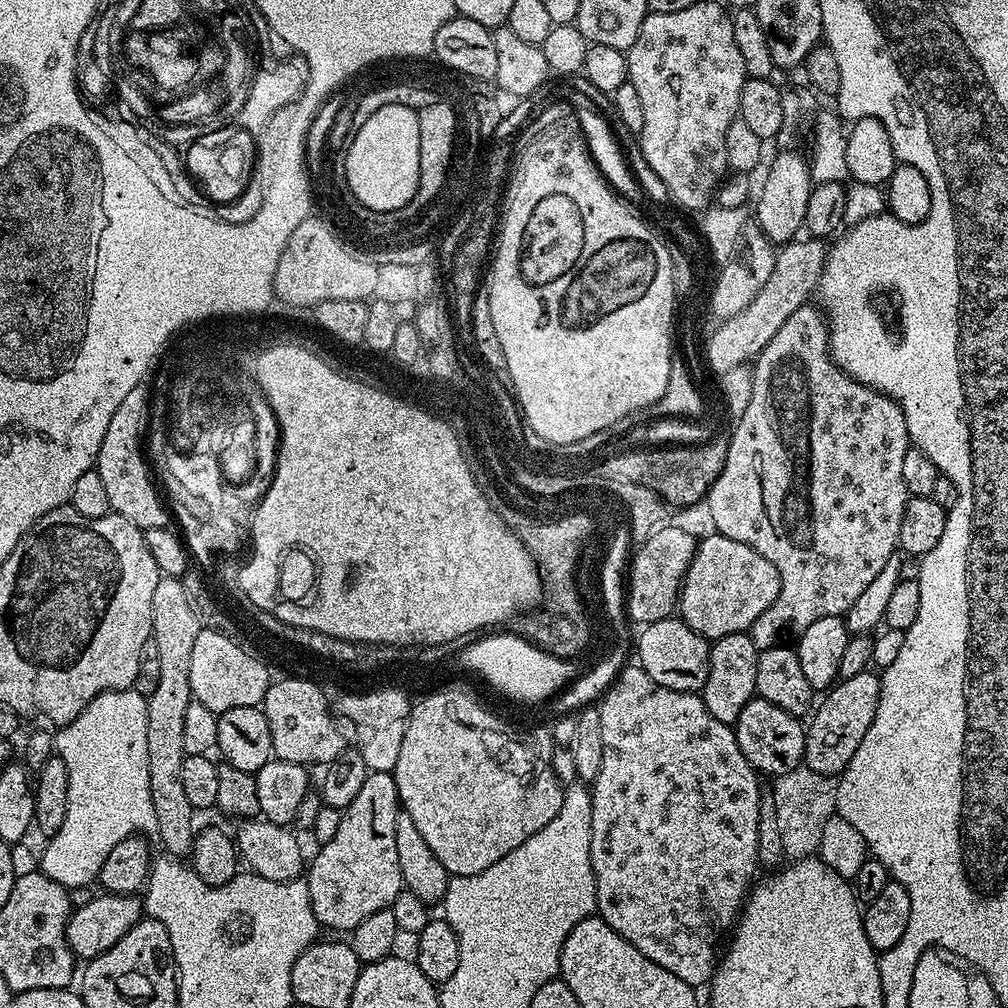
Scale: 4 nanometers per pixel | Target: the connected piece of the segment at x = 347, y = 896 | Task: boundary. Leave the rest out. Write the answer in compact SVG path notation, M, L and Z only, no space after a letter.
M369 771L358 798L354 798L354 802L343 809L334 838L315 849L316 857L313 860L311 857L306 868L310 906L321 929L333 928L336 932L351 933L358 922L362 922L362 918L370 918L370 914L378 914L378 910L391 908L394 898L398 898L404 888L404 879L398 866L398 846L394 842L394 830L401 810L396 780L392 773Z

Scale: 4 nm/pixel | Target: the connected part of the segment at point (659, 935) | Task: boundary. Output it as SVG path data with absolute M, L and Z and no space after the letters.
M628 662L620 669L616 680L607 692L604 693L598 704L601 720L602 720L602 770L598 770L596 779L591 785L592 794L592 837L590 838L590 862L594 870L594 878L596 879L596 912L609 924L616 933L622 938L626 938L626 942L630 942L630 946L634 946L642 954L646 954L646 958L650 958L650 962L658 962L658 966L662 966L662 970L670 970L670 974L674 974L674 978L682 978L682 982L693 986L707 985L711 981L713 974L716 973L716 965L718 963L718 951L716 947L720 944L720 939L737 923L738 917L746 903L746 897L753 887L754 879L752 875L758 869L758 812L759 802L762 795L760 788L761 777L758 775L752 763L746 758L746 754L742 754L742 750L736 741L735 731L729 725L718 722L718 718L714 718L714 714L710 714L710 710L706 710L703 699L695 692L679 692L678 690L670 690L666 686L658 686L658 682L654 682L654 678L650 678L650 674L646 674L646 670L641 668L639 663Z

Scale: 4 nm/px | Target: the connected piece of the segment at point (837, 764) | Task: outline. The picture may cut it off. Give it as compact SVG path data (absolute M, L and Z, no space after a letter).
M867 670L833 684L825 696L828 697L821 702L820 709L819 704L815 709L817 712L812 725L809 723L806 728L803 763L811 771L836 778L847 768L850 758L854 758L854 750L862 746L866 730L876 723L878 702L882 698L882 680L875 671Z

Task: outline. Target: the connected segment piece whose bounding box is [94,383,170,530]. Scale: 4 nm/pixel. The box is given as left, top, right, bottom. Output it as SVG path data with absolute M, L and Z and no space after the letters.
M143 383L134 386L134 390L130 390L130 394L122 398L118 410L114 410L114 418L110 418L110 426L106 426L106 438L102 438L102 446L94 465L95 472L102 478L106 498L110 498L111 511L126 518L126 522L134 522L134 526L142 530L167 528L170 524L169 509L154 483L154 476L142 447L148 430L149 405L150 392Z

